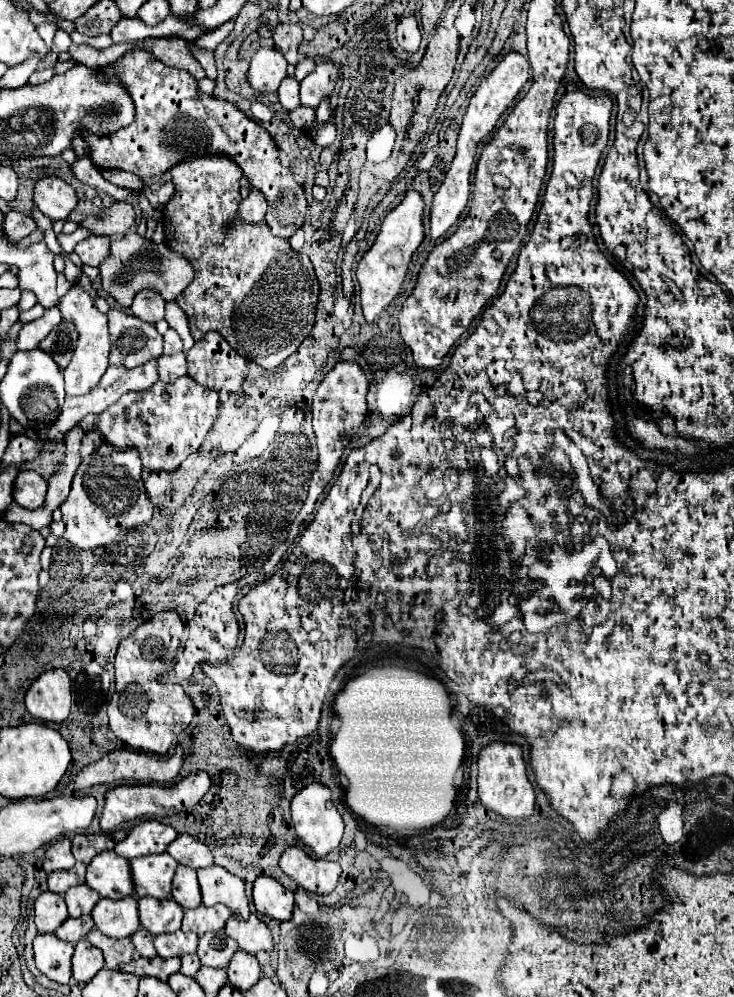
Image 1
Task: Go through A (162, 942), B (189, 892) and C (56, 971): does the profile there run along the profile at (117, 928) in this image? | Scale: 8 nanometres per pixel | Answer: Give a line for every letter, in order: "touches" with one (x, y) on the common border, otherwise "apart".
A: apart
B: apart
C: apart

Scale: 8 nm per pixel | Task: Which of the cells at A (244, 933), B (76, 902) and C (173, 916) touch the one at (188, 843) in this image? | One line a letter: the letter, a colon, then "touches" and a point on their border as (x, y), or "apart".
A: apart
B: apart
C: apart

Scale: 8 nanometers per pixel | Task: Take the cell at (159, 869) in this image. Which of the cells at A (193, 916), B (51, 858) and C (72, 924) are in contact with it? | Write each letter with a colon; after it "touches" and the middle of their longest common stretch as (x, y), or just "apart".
A: apart
B: apart
C: apart

